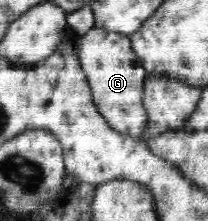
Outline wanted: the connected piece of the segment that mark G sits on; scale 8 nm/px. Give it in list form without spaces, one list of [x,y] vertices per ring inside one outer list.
[[[95,26],[74,38],[84,74],[88,79],[94,104],[112,129],[138,139],[148,126],[142,90],[148,75],[132,50],[129,35],[110,32]]]

